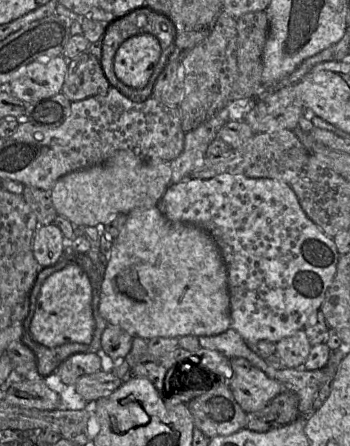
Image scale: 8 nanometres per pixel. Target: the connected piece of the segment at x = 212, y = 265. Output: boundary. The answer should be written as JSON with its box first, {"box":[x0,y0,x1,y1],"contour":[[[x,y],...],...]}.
{"box":[99,208,231,337],"contour":[[[134,208],[114,239],[99,294],[99,314],[108,325],[115,325],[132,337],[213,336],[231,328],[227,267],[221,252],[204,229],[168,220],[157,208]]]}

